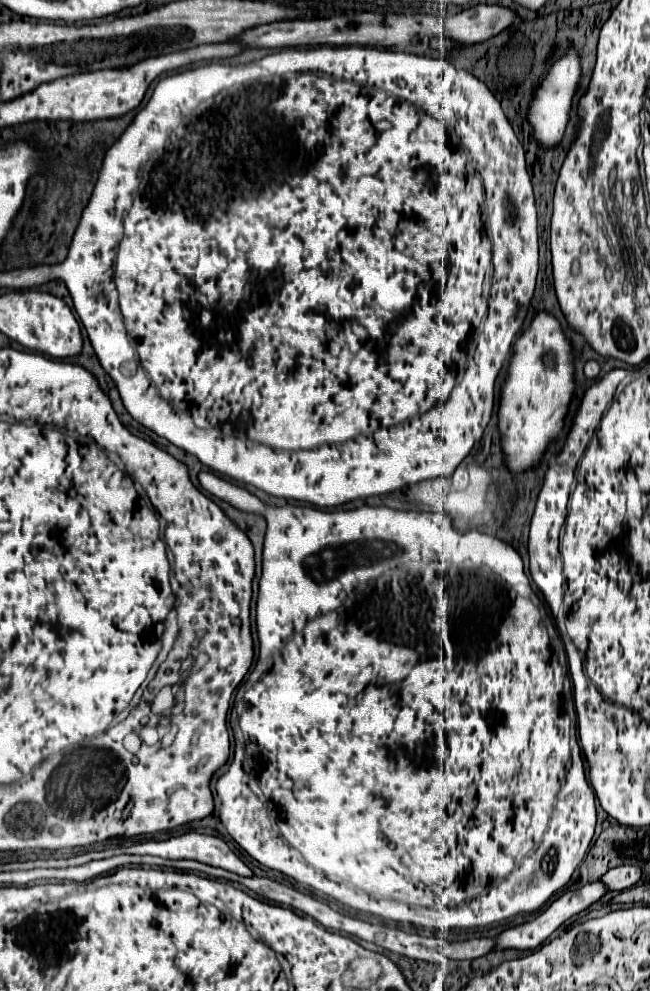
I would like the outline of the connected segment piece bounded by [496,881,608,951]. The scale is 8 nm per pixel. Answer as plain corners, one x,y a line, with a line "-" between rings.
596,881
596,883
588,883
580,889
574,889
574,891
566,891
562,897
558,897
544,913
540,913
536,919
528,921
528,923
522,923
522,925
516,925
512,929
506,929
500,937
496,937
496,943
498,943
498,949
536,949
538,945
542,945
564,921
568,921
570,917
582,913
584,909
588,909
590,905
594,905
596,901
600,901
604,895
608,893
606,885
602,885
602,881

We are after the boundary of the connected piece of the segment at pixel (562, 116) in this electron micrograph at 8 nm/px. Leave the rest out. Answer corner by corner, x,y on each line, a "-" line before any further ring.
570,49
562,59
552,63
544,83
536,89
532,105
530,105
530,125
534,127
534,135
540,141
542,147
554,147
562,141
566,123
568,123
568,113
570,113
570,101
576,93
580,79
580,59
574,49

